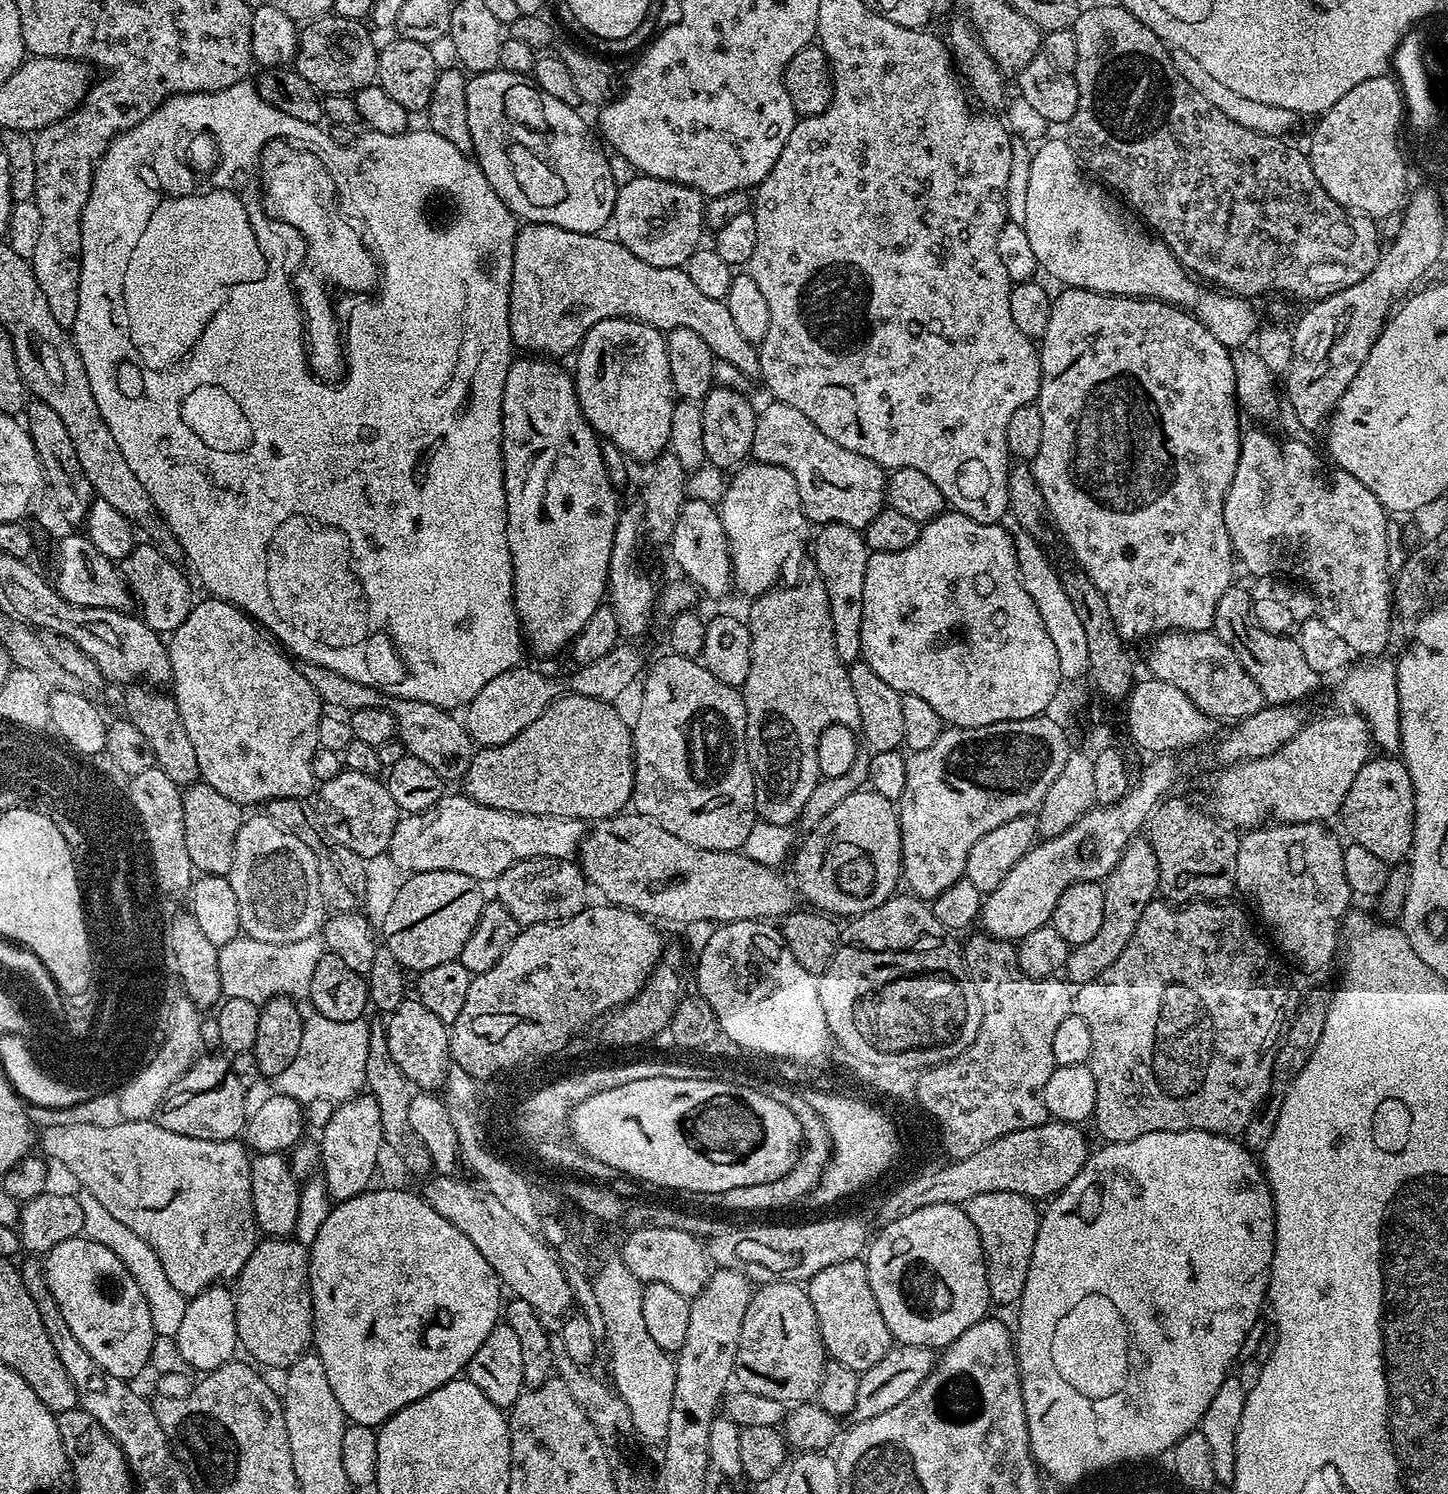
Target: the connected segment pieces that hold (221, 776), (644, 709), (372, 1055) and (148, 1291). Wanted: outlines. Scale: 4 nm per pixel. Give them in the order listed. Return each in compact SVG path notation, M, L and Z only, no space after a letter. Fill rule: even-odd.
M207 599L202 601L201 604L200 601L193 603L192 612L186 618L186 622L182 622L182 626L178 626L178 630L174 630L166 640L168 657L172 667L170 692L175 699L182 723L186 726L191 745L194 746L194 758L197 759L198 770L200 771L199 779L205 784L214 786L214 790L218 790L218 794L226 794L226 798L230 798L241 806L260 803L260 805L263 805L269 800L277 800L278 798L300 800L305 798L304 796L310 795L311 792L313 795L312 759L318 747L318 730L316 727L322 715L320 696L315 692L314 687L306 682L306 678L303 677L299 667L294 663L293 657L247 612L243 612L242 609L237 608L235 604L228 603L227 600Z
M667 654L656 665L654 663L647 669L643 677L644 693L640 696L640 709L636 712L636 724L632 728L632 757L634 758L634 786L632 787L631 807L637 813L662 826L662 830L670 830L674 838L682 838L682 842L690 842L690 846L698 846L702 850L722 850L735 852L743 849L746 838L749 837L751 827L758 821L756 815L756 787L752 777L750 758L746 750L746 706L739 687L718 682L714 674L704 667L699 659L690 656Z
M373 1027L370 1034L370 1050L366 1050L366 1078L364 1079L367 1091L378 1102L378 1114L382 1114L382 1134L384 1144L392 1147L394 1155L400 1159L400 1164L408 1172L416 1176L427 1177L433 1171L430 1150L414 1134L414 1126L410 1126L410 1102L414 1095L414 1086L398 1070L398 1062L390 1055L388 1033L383 1027Z
M81 1191L76 1196L76 1201L78 1206L82 1206L84 1215L83 1235L94 1242L102 1242L106 1250L114 1250L114 1254L118 1254L118 1258L124 1263L134 1282L138 1282L150 1306L150 1318L154 1322L157 1336L175 1337L178 1325L182 1322L182 1314L186 1312L188 1300L181 1292L174 1290L174 1286L170 1286L170 1278L166 1278L166 1270L162 1270L162 1262L158 1262L156 1251L146 1242L142 1242L142 1238L134 1234L134 1230L122 1226L122 1222L118 1222L118 1218L114 1218L114 1214L110 1214L110 1210L106 1210L106 1206L102 1206L98 1198L94 1198L94 1194Z

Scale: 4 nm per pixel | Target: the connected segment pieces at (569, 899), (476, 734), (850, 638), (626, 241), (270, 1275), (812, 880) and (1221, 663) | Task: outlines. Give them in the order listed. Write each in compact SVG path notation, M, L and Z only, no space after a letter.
M535 856L529 860L519 860L514 866L510 866L510 870L496 877L494 887L495 899L506 906L510 914L514 914L521 926L569 920L590 903L590 885L579 863L572 858L559 860L549 856Z
M505 674L498 678L492 678L482 686L466 706L465 727L469 736L479 747L492 747L494 745L505 745L510 739L530 726L538 718L544 709L560 696L569 693L569 682L567 677L546 676L516 676L517 674Z
M825 524L816 536L816 568L830 598L830 622L834 630L834 650L846 666L861 659L862 589L866 582L866 562L870 555L868 543L857 529L841 524Z
M633 175L633 180L628 180L619 185L616 194L616 205L612 211L611 223L616 224L615 239L619 240L630 254L642 258L642 262L650 262L650 266L659 268L678 268L684 265L694 254L694 250L701 247L700 235L706 232L704 223L705 197L698 190L687 188L685 184L675 184L669 180L659 180L653 176Z
M295 1238L261 1239L234 1281L234 1303L239 1347L245 1348L257 1365L287 1369L312 1344L308 1248Z
M861 790L859 792L855 792L854 794L850 794L850 798L842 798L842 802L838 802L838 806L834 806L834 810L830 810L830 814L826 814L826 818L822 818L822 822L818 822L815 828L813 828L811 832L807 833L807 835L805 835L803 839L804 841L801 842L800 849L798 849L798 844L798 847L795 849L794 852L794 858L796 856L796 861L794 861L792 864L793 870L796 871L796 880L794 879L794 884L795 887L798 889L799 895L801 892L801 894L804 895L810 903L812 903L809 905L811 905L813 909L819 910L833 918L841 918L840 916L844 916L843 918L855 918L861 916L862 914L866 914L870 910L874 910L878 906L882 906L882 902L886 902L887 900L889 900L890 897L894 895L894 893L897 891L896 883L899 885L902 880L902 865L900 863L900 814L897 805L893 803L893 801L882 798L882 794L878 794L877 792L873 792L871 790Z
M1172 629L1155 637L1149 644L1146 662L1155 679L1169 681L1182 690L1200 710L1216 720L1241 720L1252 717L1266 706L1261 688L1254 682L1230 646L1213 631Z

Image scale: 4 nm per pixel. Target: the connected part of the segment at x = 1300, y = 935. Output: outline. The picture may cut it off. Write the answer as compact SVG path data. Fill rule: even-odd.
M1272 822L1267 826L1245 831L1243 835L1240 836L1236 862L1236 888L1239 889L1240 892L1241 890L1244 891L1256 904L1263 922L1268 926L1269 930L1272 931L1272 936L1276 939L1281 950L1284 951L1298 967L1308 972L1320 970L1331 962L1332 954L1335 950L1337 953L1338 950L1338 939L1340 937L1342 921L1353 907L1352 900L1354 901L1354 893L1352 893L1350 886L1346 882L1346 870L1342 870L1342 858L1344 857L1345 845L1343 843L1340 844L1341 837L1339 835L1337 836L1338 837L1328 829L1328 826L1320 822L1315 824L1281 824L1279 822Z

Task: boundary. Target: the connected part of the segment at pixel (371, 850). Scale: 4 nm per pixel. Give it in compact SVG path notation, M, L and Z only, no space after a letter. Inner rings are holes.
M345 770L338 774L338 778L330 778L330 782L320 784L318 796L319 792L318 820L331 843L346 846L346 850L354 850L354 854L365 858L383 857L387 853L398 819L398 809L383 779Z

